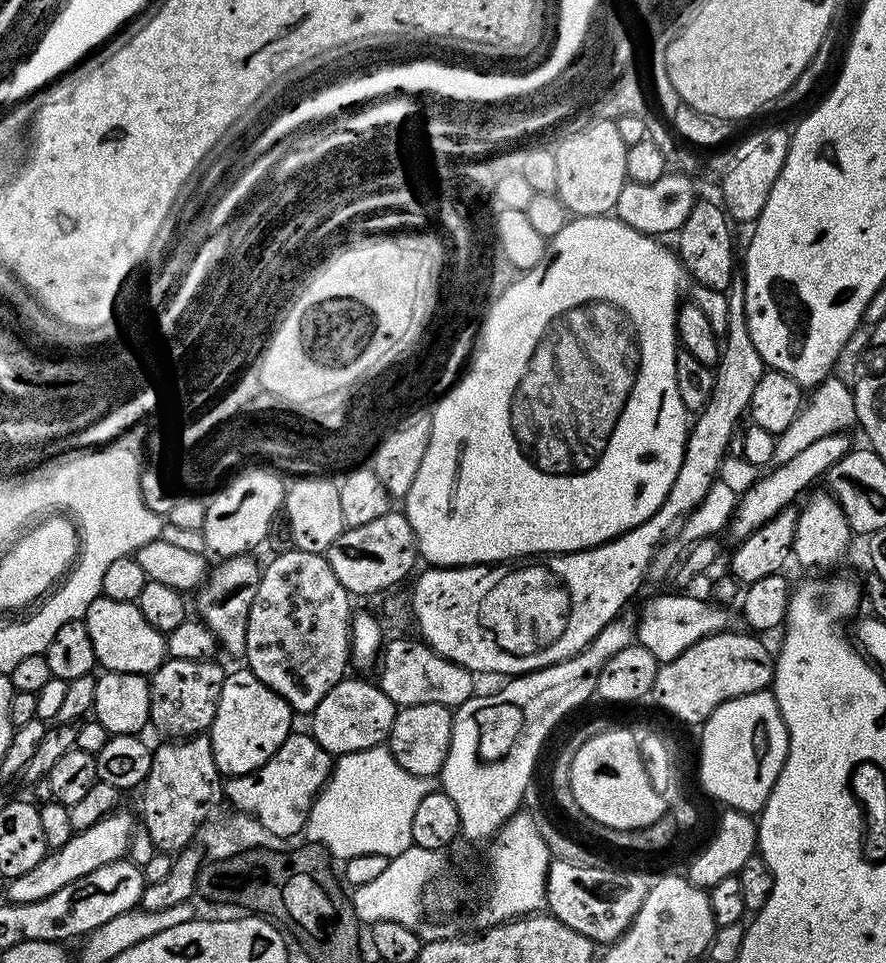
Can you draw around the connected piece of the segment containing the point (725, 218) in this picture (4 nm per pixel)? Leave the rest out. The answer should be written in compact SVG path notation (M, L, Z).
M704 198L697 199L696 205L690 210L690 214L686 218L686 222L682 222L680 231L675 233L674 243L675 251L678 253L680 262L684 266L685 273L689 277L692 276L701 284L701 289L710 292L723 292L727 293L730 282L734 275L734 269L738 264L738 252L732 249L732 228L733 225L730 223L730 217L727 212L724 211L723 207L715 199L704 200Z

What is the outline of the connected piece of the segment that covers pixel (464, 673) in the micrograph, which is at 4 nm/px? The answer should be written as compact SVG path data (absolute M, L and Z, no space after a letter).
M419 638L389 639L378 661L379 672L378 683L382 694L386 694L386 698L390 698L390 702L394 702L397 709L433 704L455 710L478 692L477 677L473 672L466 670L458 662L452 662L450 658L444 658Z

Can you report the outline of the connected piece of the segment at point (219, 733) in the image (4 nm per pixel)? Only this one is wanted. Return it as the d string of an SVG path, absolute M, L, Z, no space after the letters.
M240 666L237 672L229 671L224 677L218 710L210 729L214 762L220 775L231 778L258 770L293 731L292 719L292 707L247 667Z

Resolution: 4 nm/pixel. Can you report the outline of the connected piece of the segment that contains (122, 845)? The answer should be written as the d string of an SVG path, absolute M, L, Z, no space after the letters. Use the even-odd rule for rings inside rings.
M123 810L102 817L98 822L94 822L94 826L75 833L70 842L66 842L66 846L51 849L48 855L42 858L42 862L34 866L34 870L7 881L7 899L14 904L42 902L42 898L50 898L54 890L62 890L62 886L70 886L70 882L82 878L82 874L90 874L90 870L98 870L98 866L106 862L125 859L129 855L128 847L132 844L132 831L136 826L138 828L137 817L132 817Z

